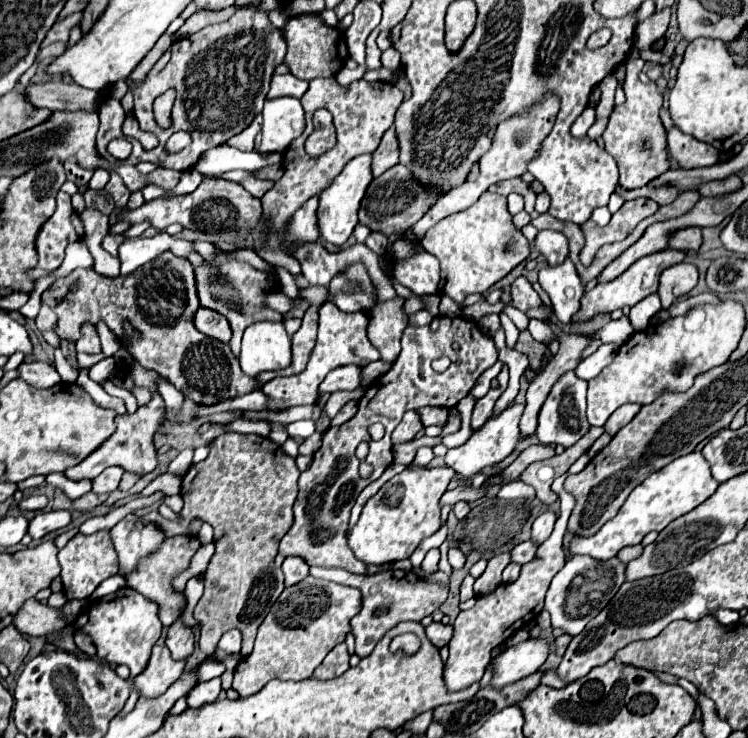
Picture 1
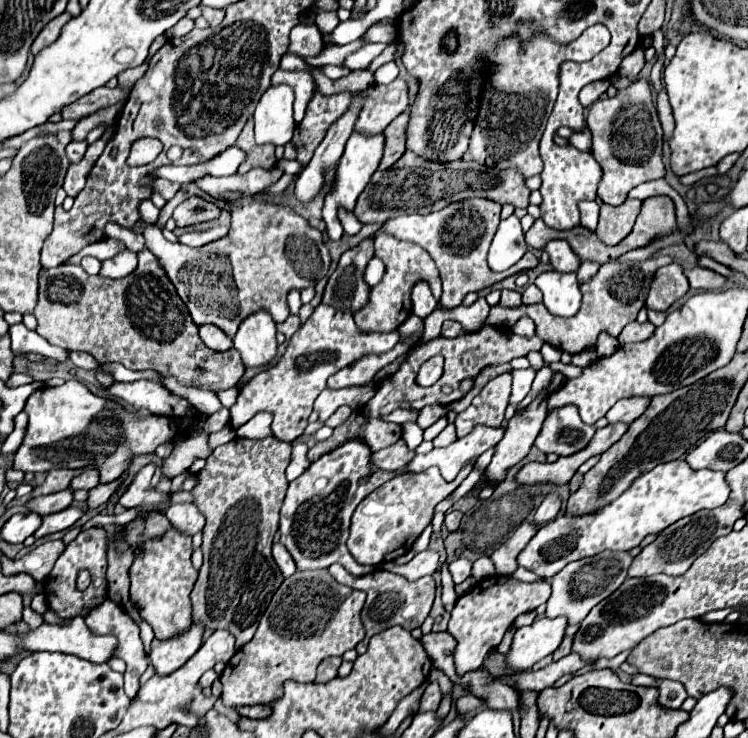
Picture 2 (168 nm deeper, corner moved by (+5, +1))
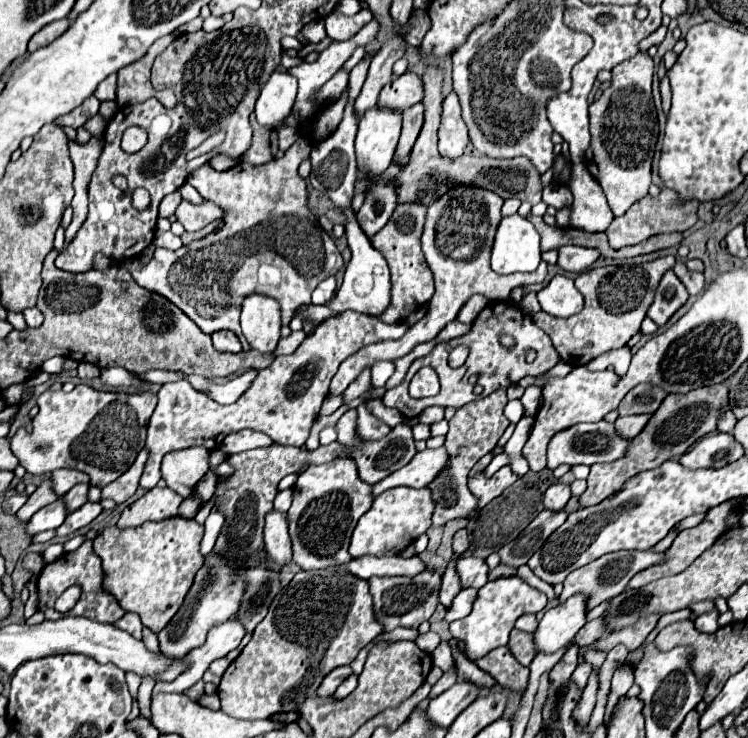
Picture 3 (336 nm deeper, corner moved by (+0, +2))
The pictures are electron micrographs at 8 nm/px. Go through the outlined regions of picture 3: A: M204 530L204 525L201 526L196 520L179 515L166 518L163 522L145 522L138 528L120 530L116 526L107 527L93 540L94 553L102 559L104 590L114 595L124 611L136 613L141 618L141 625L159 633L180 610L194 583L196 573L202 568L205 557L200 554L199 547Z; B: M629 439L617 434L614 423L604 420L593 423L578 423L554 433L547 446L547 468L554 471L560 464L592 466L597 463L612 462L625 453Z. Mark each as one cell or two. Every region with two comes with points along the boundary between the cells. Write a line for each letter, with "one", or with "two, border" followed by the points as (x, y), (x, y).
A: one
B: one

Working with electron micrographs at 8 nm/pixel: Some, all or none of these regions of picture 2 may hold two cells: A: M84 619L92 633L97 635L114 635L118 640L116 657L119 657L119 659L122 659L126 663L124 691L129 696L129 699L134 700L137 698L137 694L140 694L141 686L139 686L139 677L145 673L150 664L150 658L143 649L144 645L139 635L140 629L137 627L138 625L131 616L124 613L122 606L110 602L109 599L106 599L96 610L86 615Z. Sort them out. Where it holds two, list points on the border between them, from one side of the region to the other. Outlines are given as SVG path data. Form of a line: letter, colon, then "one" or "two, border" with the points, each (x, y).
A: one

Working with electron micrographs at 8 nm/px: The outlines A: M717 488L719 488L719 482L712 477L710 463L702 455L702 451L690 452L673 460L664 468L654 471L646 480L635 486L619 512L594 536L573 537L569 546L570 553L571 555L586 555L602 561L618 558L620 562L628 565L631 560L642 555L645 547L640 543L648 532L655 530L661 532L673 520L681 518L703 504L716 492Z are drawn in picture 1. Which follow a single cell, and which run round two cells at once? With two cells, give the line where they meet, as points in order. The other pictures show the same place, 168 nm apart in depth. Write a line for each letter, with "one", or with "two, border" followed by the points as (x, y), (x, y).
A: two, border (639, 544), (626, 545), (615, 557)

